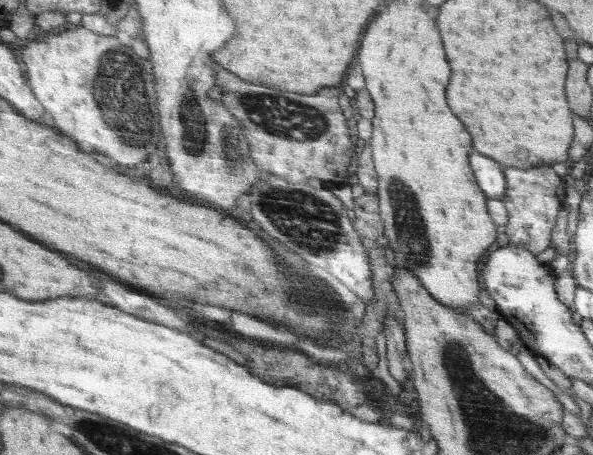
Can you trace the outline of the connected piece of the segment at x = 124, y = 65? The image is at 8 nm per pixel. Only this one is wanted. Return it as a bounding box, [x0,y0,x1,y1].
[16,26,161,168]

